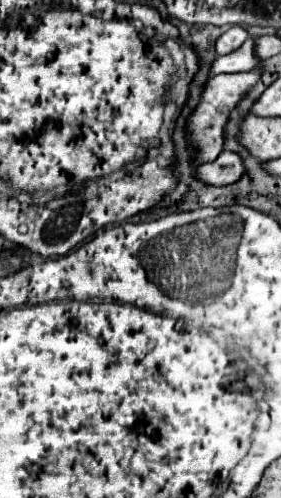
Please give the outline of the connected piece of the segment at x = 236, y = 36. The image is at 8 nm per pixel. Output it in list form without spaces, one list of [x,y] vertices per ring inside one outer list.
[[[231,27],[227,29],[221,37],[217,37],[215,41],[215,51],[217,55],[225,55],[225,53],[231,53],[235,51],[237,47],[241,47],[245,43],[245,39],[249,37],[249,33],[243,29],[243,27]]]

